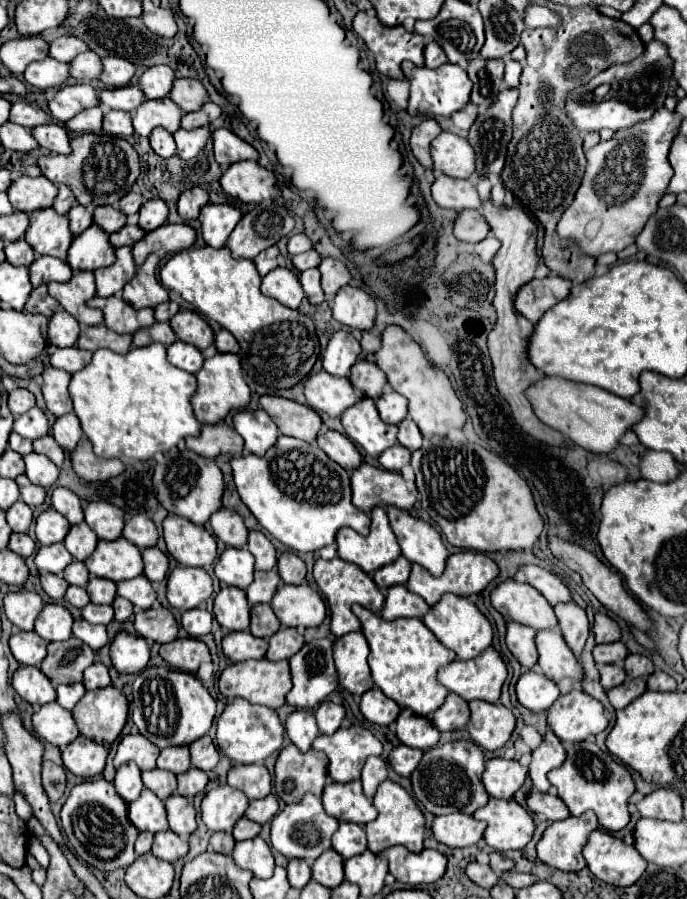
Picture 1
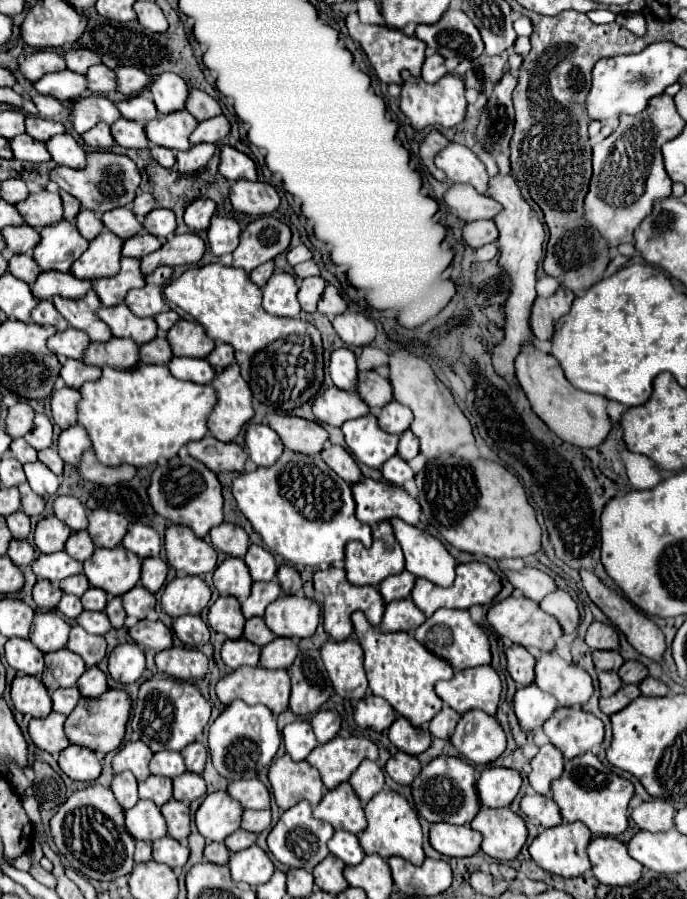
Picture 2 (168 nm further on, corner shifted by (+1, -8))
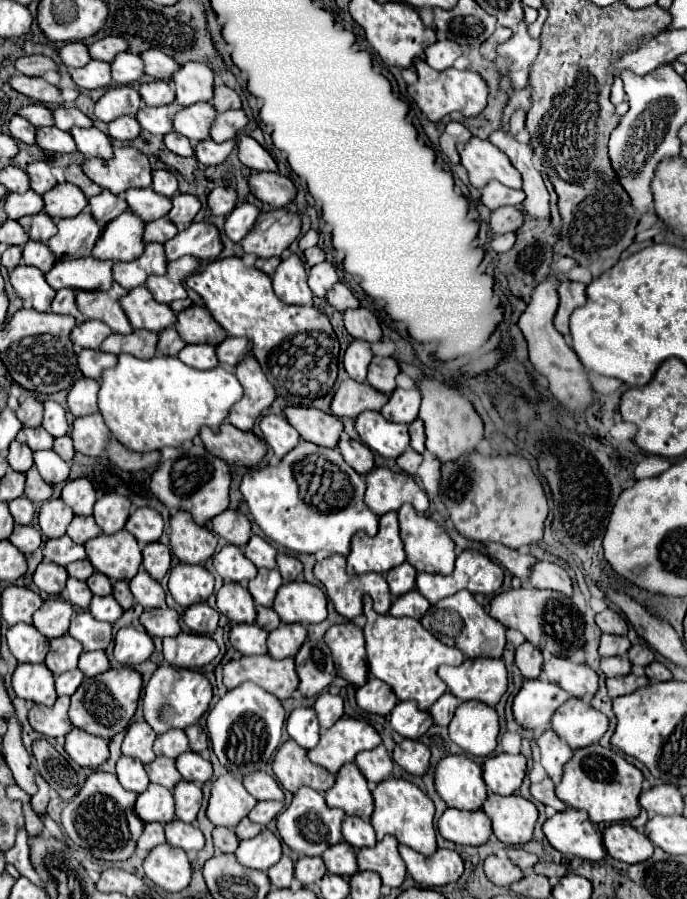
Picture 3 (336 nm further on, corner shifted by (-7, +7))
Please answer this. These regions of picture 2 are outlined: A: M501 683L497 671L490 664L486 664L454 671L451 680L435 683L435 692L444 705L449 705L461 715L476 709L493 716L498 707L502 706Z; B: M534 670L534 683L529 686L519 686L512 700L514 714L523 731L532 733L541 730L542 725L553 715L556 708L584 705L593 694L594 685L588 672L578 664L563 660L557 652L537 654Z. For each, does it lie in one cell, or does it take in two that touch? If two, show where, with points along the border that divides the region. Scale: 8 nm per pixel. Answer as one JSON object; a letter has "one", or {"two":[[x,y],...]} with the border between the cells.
{"A":"one","B":{"two":[[534,684],[550,693],[558,706]]}}

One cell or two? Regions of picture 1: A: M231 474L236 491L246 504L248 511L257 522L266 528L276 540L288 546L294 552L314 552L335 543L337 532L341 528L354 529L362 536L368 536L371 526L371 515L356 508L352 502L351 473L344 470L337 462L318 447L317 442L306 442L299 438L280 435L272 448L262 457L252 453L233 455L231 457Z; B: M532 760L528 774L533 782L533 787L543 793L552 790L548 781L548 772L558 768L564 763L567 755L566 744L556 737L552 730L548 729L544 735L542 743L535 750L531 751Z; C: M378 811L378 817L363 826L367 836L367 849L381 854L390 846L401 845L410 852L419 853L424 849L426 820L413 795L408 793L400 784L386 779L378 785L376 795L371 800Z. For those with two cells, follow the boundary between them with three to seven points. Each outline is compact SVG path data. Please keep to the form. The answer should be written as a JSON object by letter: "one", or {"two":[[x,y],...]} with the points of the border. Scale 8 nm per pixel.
{"A":"one","B":"one","C":"one"}

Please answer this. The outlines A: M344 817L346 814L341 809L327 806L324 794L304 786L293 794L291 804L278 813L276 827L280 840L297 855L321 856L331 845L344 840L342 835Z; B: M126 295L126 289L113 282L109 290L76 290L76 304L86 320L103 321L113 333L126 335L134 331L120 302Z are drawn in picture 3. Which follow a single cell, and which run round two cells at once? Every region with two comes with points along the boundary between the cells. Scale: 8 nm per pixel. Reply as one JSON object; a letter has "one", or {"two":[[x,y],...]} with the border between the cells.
{"A":"one","B":"one"}

